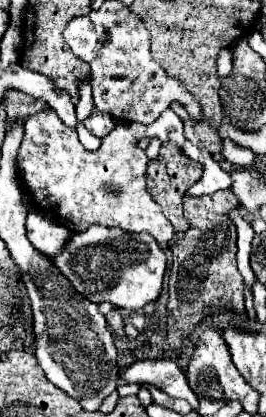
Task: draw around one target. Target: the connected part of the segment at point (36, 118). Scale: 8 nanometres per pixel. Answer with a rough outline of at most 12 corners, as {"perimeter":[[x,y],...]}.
{"perimeter":[[51,108],[25,120],[17,166],[31,208],[71,232],[173,226],[135,144],[181,146],[170,108],[121,122],[99,150]]}

